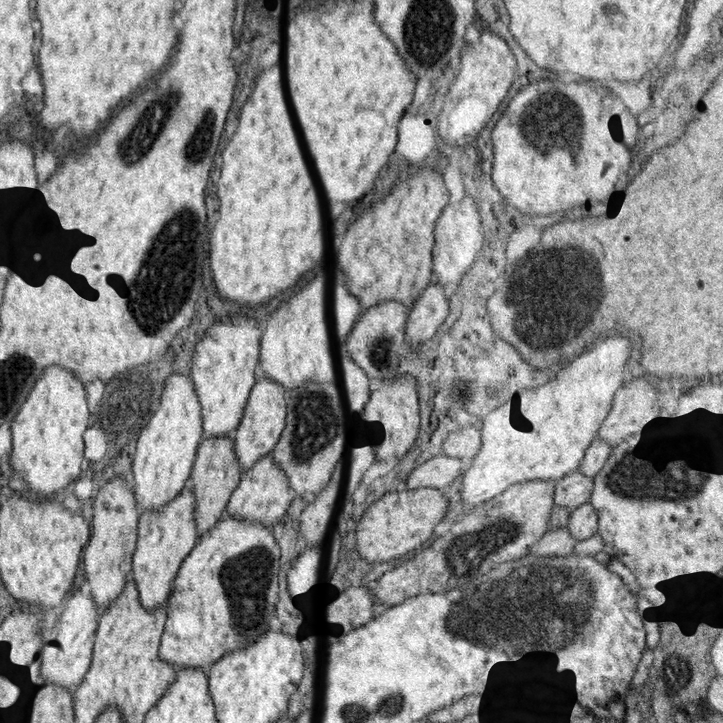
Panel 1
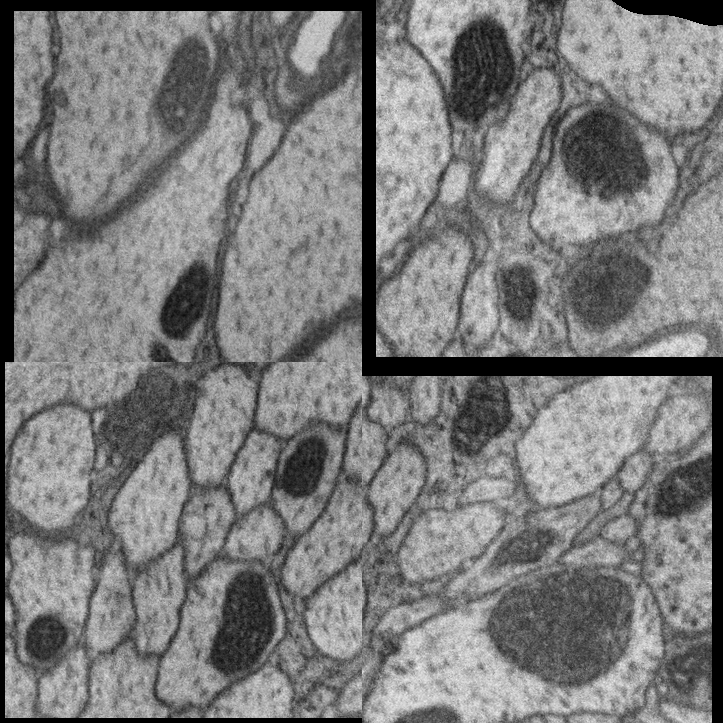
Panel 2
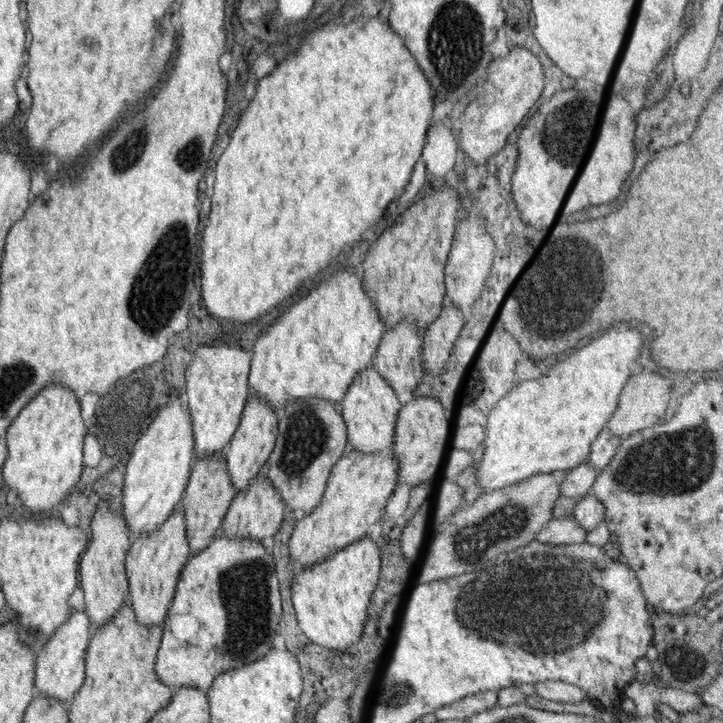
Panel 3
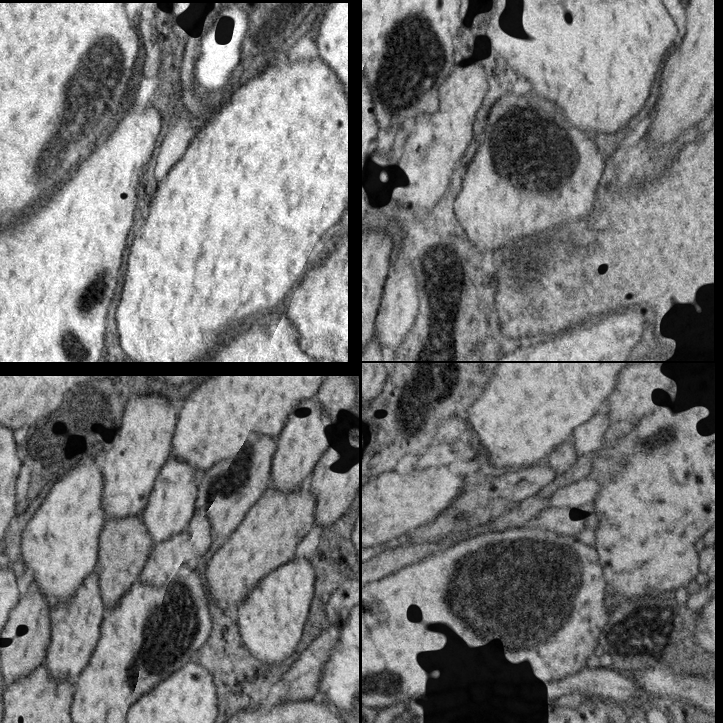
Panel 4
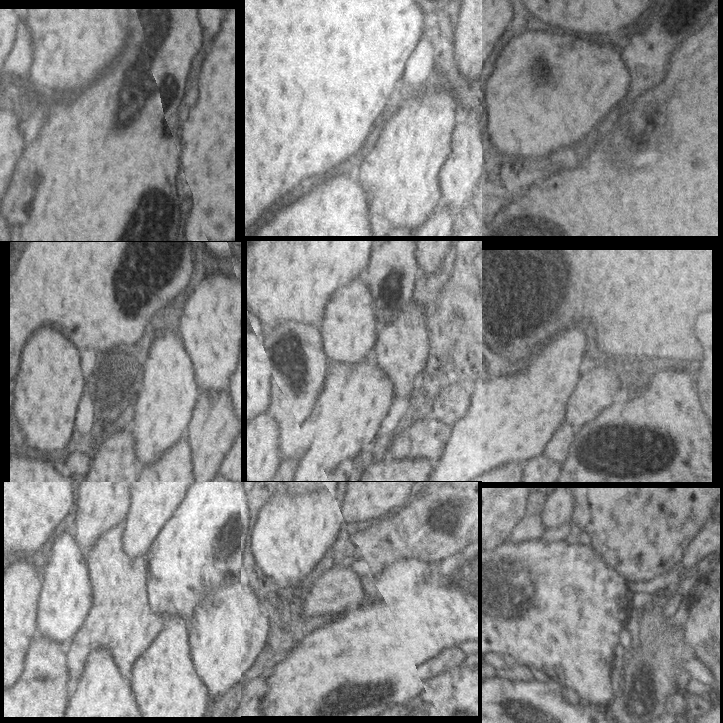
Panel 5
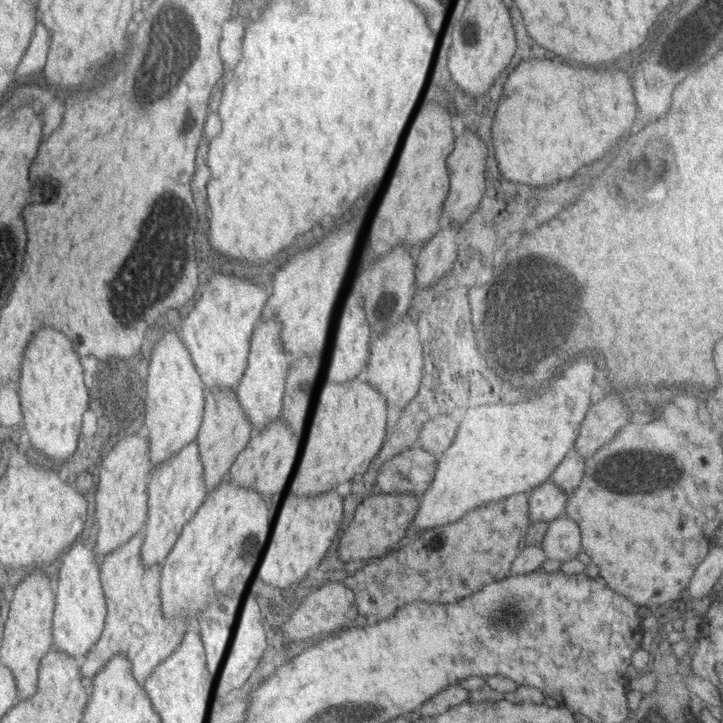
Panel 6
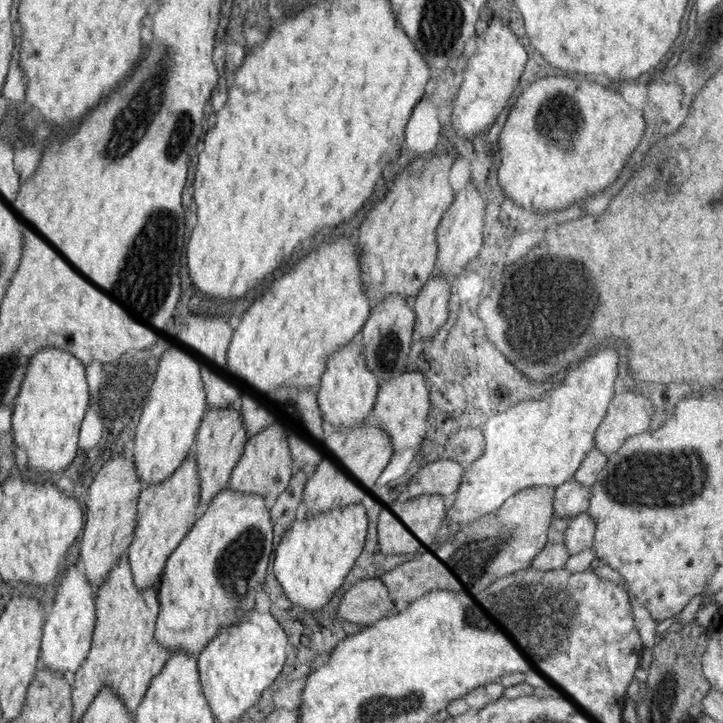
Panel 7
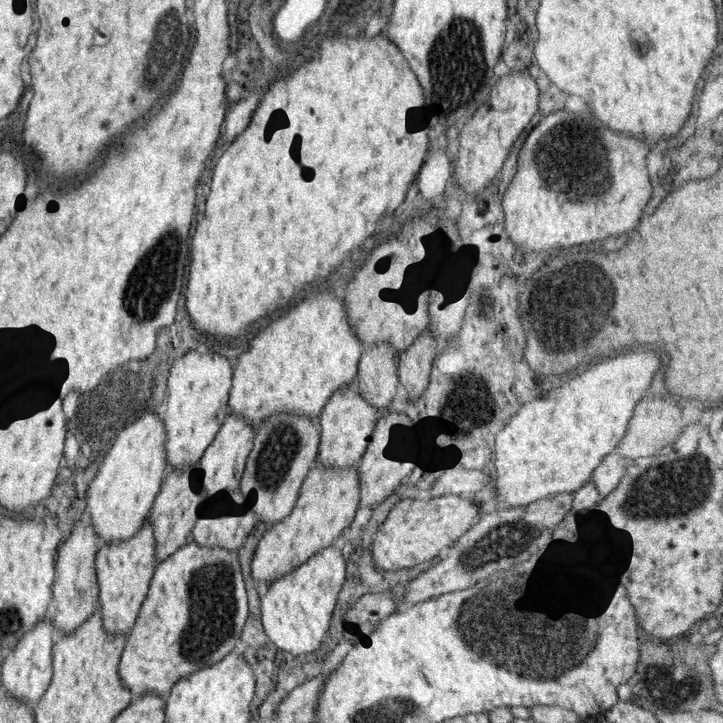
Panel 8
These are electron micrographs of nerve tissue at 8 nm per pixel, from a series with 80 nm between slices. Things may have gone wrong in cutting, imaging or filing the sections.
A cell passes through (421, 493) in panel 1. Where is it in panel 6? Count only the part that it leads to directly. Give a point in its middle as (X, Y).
(381, 521)

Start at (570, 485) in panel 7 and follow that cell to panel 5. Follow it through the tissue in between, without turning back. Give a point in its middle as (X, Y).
(540, 473)

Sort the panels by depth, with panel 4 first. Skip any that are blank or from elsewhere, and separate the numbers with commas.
4, 2, 8, 3, 1, 7, 5, 6

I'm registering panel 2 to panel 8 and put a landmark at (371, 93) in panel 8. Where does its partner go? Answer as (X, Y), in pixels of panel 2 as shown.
(395, 87)

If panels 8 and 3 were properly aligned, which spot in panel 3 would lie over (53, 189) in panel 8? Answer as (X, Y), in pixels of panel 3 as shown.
(54, 200)

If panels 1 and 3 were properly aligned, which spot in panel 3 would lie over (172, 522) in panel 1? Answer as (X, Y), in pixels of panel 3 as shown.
(169, 525)

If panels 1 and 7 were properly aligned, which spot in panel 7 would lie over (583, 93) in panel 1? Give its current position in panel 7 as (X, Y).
(592, 95)

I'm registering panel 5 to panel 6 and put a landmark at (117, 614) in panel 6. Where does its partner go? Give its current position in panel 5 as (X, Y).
(104, 590)

